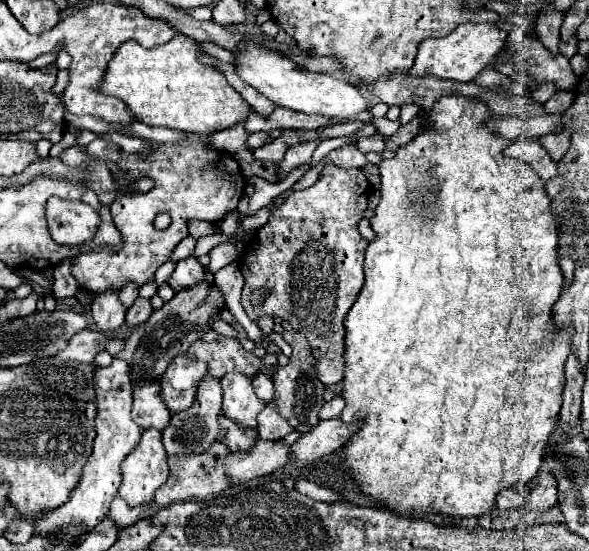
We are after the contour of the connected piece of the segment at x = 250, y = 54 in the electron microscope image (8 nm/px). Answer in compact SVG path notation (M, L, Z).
M247 39L247 45L243 45L243 53L235 53L235 69L241 81L255 87L261 95L271 99L279 107L287 107L301 113L319 113L325 117L337 117L337 119L349 119L361 111L367 109L367 99L361 95L361 91L347 81L339 81L335 77L327 77L321 73L307 73L307 69L299 67L289 57L283 57L281 53L275 53L253 39Z

